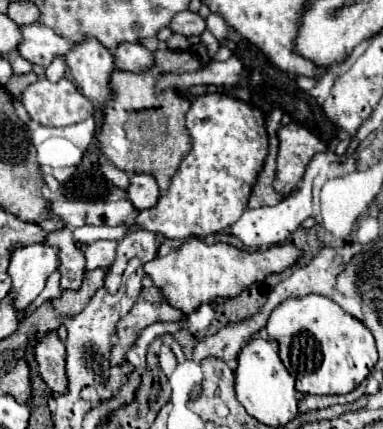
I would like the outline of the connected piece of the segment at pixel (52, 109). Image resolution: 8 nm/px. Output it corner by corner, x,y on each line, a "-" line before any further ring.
62,78
58,82
38,80
30,84
22,94
22,104
28,110
28,116
32,122
38,122
42,126
70,126
76,122
82,122
84,118
90,118
94,114
94,102
84,98
84,94
76,88
74,82
68,78

